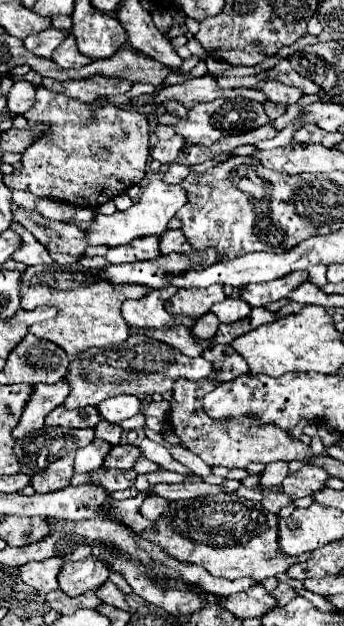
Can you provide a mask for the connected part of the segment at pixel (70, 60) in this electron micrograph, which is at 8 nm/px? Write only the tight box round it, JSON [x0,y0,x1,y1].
[52,36,92,68]

